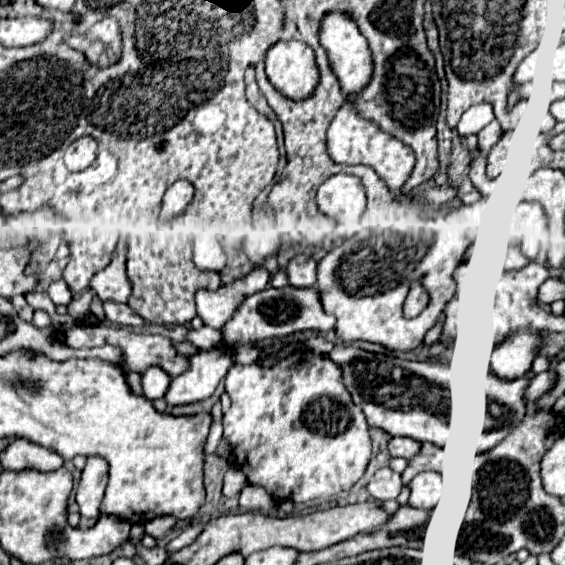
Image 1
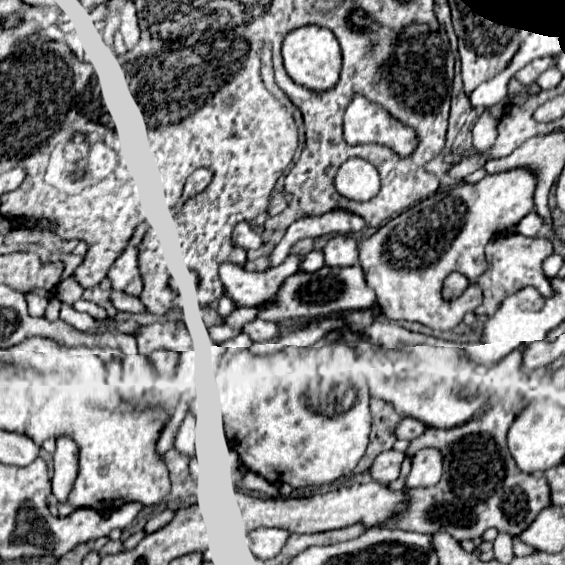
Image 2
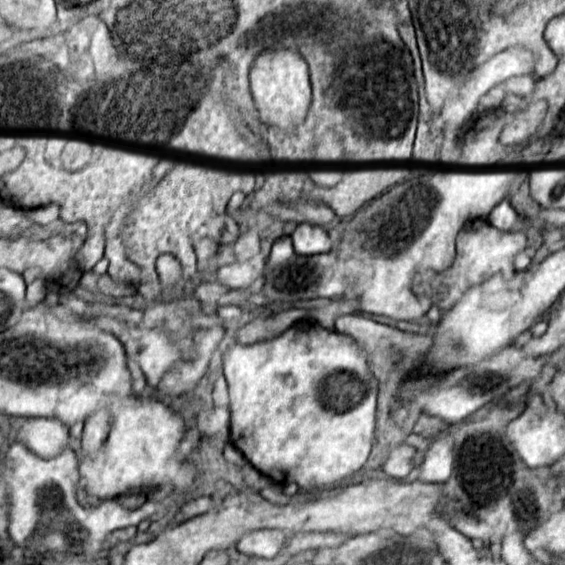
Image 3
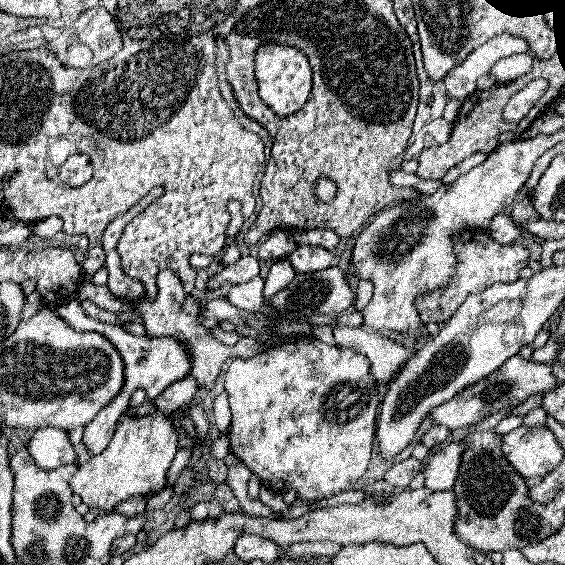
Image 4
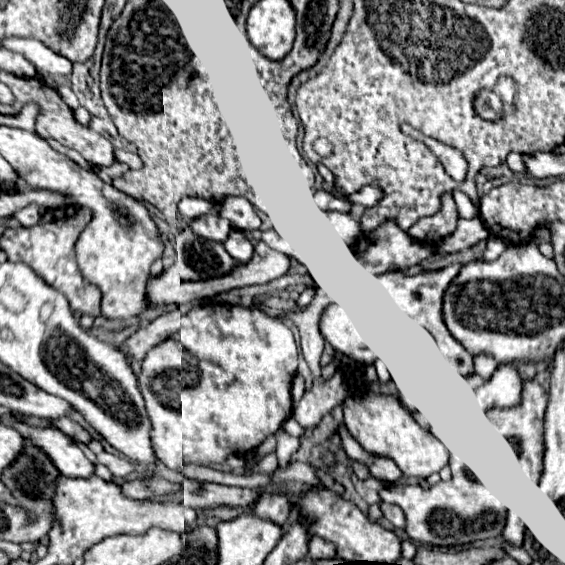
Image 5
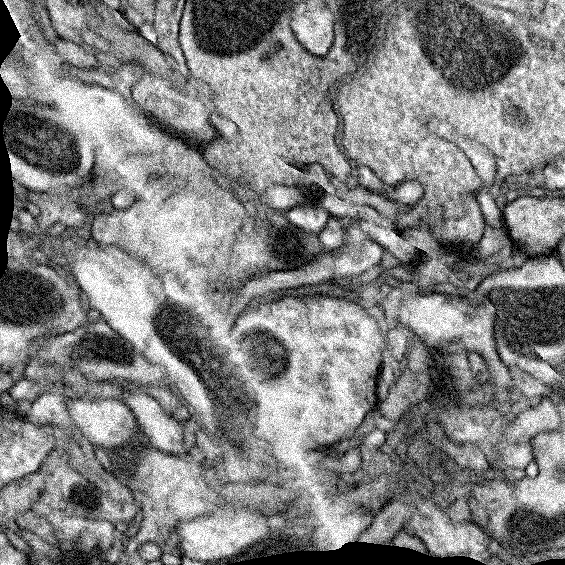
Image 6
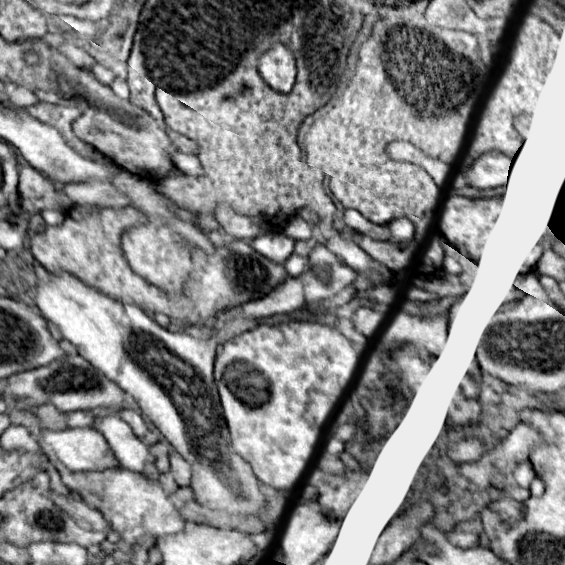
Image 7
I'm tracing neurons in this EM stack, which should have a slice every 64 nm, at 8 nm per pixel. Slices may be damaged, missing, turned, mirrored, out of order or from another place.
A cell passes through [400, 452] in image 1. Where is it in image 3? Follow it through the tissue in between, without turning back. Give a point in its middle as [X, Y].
[425, 425]

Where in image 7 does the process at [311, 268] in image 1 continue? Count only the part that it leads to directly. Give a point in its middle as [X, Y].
[279, 248]

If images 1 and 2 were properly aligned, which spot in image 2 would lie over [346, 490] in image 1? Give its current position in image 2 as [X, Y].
[345, 471]

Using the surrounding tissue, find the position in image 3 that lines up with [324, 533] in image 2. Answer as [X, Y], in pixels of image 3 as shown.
[333, 531]

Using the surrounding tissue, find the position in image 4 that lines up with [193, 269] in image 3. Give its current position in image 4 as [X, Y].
[193, 286]

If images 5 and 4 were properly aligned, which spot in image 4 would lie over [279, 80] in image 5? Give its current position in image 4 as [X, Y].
[277, 139]

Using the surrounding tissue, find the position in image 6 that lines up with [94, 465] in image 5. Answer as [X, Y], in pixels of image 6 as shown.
[191, 443]

